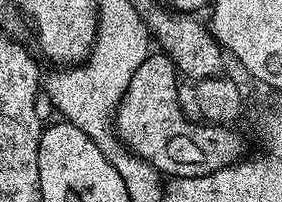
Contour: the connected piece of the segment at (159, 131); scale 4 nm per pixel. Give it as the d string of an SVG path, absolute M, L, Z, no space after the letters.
M157 51L143 63L139 63L139 71L131 75L131 83L123 95L123 99L117 105L115 114L115 133L121 136L121 141L126 150L135 157L141 157L151 167L155 167L158 173L169 179L179 177L202 177L208 173L214 173L219 169L228 169L230 165L236 165L242 160L241 141L232 132L232 128L224 125L209 125L209 146L204 149L199 142L193 138L194 127L190 119L180 107L180 101L177 98L177 89L179 86L179 74L173 67L173 61L164 53Z

